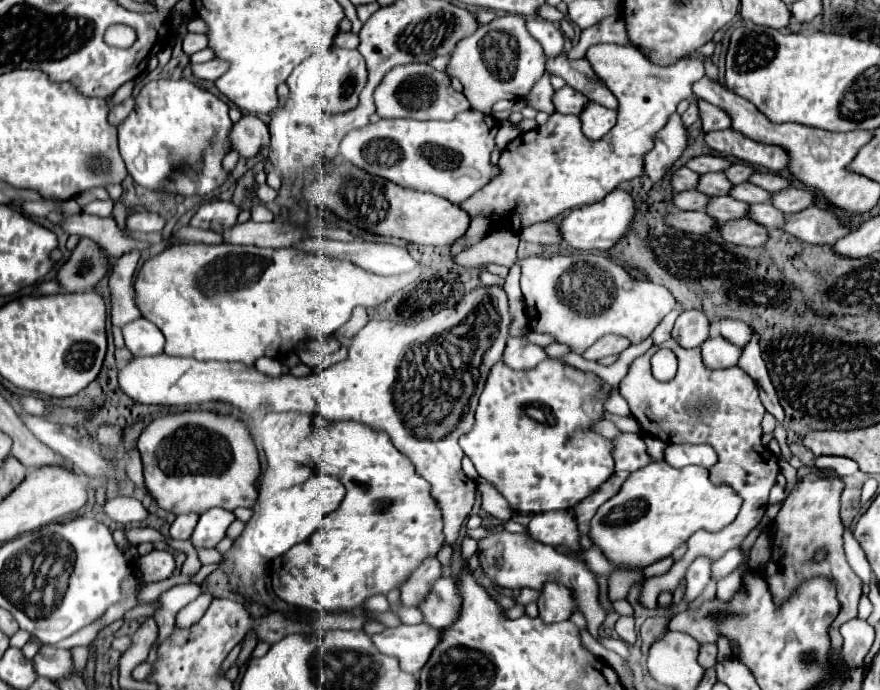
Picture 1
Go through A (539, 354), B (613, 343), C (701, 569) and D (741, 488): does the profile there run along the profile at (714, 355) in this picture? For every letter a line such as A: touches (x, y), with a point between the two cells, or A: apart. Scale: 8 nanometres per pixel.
A: apart
B: apart
C: apart
D: touches (708, 367)

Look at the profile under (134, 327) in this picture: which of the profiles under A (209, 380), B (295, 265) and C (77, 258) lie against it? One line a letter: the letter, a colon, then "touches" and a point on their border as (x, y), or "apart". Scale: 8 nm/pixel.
A: touches (148, 355)
B: touches (158, 329)
C: apart

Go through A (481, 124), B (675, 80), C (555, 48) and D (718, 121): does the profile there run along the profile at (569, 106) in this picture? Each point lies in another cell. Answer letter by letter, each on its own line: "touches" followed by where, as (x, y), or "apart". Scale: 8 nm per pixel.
A: apart
B: touches (565, 113)
C: apart
D: apart

